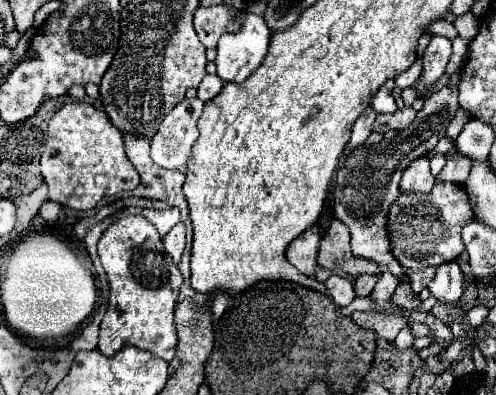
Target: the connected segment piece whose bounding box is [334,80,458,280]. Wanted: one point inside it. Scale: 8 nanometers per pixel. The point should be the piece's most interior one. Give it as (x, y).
(366, 188)

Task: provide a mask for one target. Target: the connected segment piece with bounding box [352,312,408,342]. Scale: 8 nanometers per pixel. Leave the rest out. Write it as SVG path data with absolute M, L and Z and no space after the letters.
M354 312L352 320L360 326L360 328L370 328L374 330L378 336L386 338L388 342L394 340L394 336L398 334L398 330L402 330L408 320L398 318L398 316L388 316L388 314L368 314L368 312Z

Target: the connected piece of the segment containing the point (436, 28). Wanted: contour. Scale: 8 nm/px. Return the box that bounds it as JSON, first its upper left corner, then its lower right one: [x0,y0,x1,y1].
[426,20,458,40]

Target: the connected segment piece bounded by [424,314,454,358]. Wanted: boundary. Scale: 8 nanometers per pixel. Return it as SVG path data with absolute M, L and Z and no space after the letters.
M432 314L426 316L426 322L424 322L424 324L430 328L428 338L432 338L432 344L440 344L440 348L442 348L442 350L436 354L436 358L440 358L440 354L442 354L442 352L452 344L454 334L452 334L452 330L450 330L448 324L444 324L442 320L434 318Z

